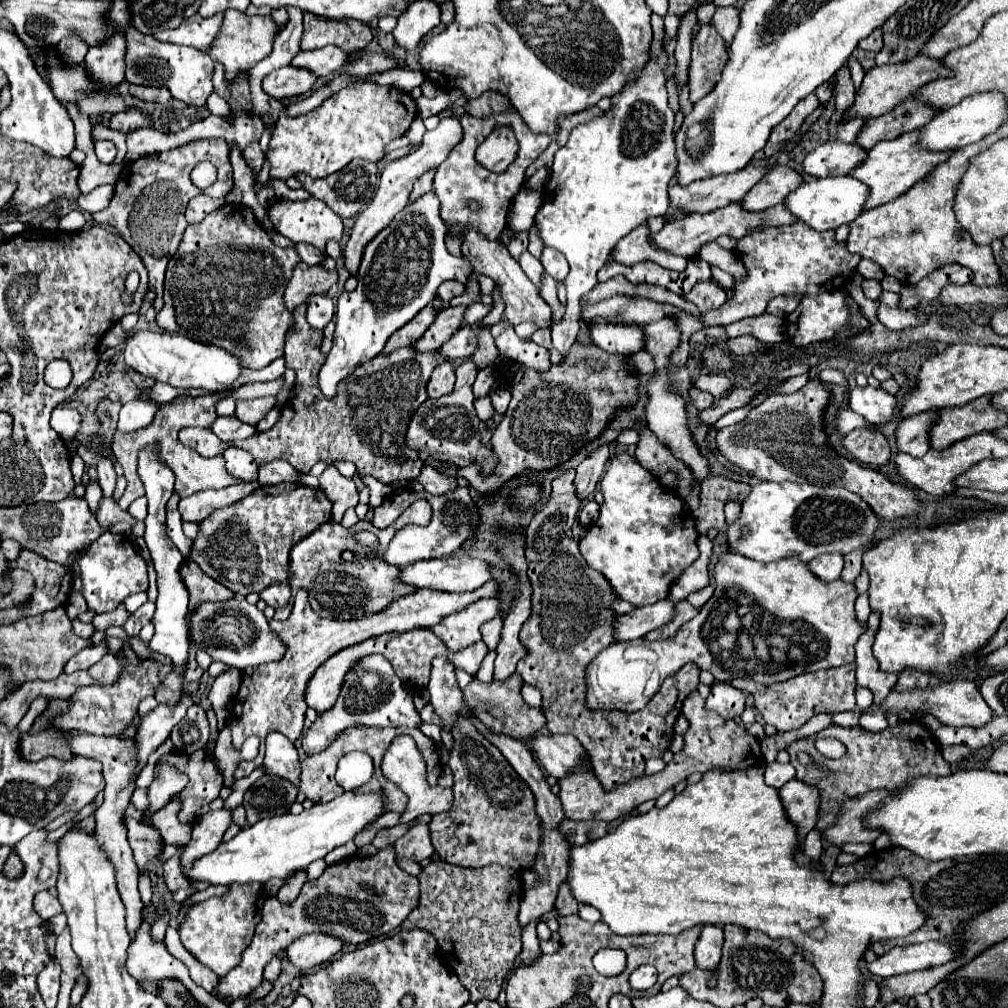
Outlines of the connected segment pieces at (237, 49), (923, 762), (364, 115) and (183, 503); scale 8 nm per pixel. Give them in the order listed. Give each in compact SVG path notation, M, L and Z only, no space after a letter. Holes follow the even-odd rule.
M228 9L224 13L218 37L214 39L212 47L204 49L204 53L210 55L214 61L222 63L226 81L234 81L236 75L248 73L250 67L254 67L262 57L266 57L266 53L270 53L270 45L274 43L274 39L276 39L276 23L272 17L260 17L260 15L248 17L246 13Z
M828 727L812 737L796 739L794 743L790 743L786 747L786 751L790 753L790 763L796 769L796 779L806 785L812 785L820 791L820 809L818 809L818 821L816 821L818 831L826 829L826 825L830 825L830 821L834 821L834 809L838 809L838 801L842 797L856 797L856 795L862 795L862 793L868 793L874 789L890 789L892 791L892 789L906 785L916 775L938 775L938 777L950 775L950 765L944 761L942 753L940 753L940 745L934 741L934 737L930 733L926 733L926 747L918 749L912 739L906 739L906 737L898 739L890 731L870 733L870 731L864 731L862 727ZM816 737L840 739L846 745L846 755L836 761L826 759L814 747ZM798 751L808 753L812 759L812 765L808 765L808 767L800 765L796 759Z
M378 83L346 87L308 115L288 117L286 111L282 111L266 151L270 179L286 181L298 173L326 177L344 169L354 157L380 161L390 139L402 137L414 117L416 105L408 93Z
M252 481L252 483L238 483L232 487L220 489L220 491L212 491L212 489L200 491L200 493L182 497L178 509L180 509L180 515L184 521L198 523L198 521L202 521L202 517L210 515L220 505L230 505L230 503L246 497L246 493L252 493L256 487L258 487L258 483Z

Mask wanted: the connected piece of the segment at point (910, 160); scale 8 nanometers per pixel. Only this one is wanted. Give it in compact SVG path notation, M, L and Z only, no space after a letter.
M914 131L912 133L904 133L892 141L880 141L878 145L874 145L866 159L854 167L848 175L862 181L868 187L868 199L864 203L864 209L874 209L878 205L884 205L888 201L894 201L894 197L900 197L902 193L906 193L906 189L910 189L910 185L914 185L918 179L926 177L926 173L930 173L930 169L938 163L942 163L946 157L950 157L950 153L922 153L922 149L914 149Z

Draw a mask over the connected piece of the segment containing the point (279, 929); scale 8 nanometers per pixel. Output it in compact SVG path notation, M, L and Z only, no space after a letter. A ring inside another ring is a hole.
M392 847L378 851L372 859L358 859L350 857L348 861L336 863L326 867L326 871L314 881L304 883L298 899L290 905L282 905L276 897L266 899L262 907L262 921L258 923L256 935L248 945L246 953L242 955L242 965L232 969L226 977L218 983L218 993L226 997L240 997L248 995L256 989L262 981L264 965L284 947L288 947L294 937L320 931L342 937L346 943L366 943L372 937L380 937L390 933L392 929L400 927L408 913L418 907L418 879L404 873L396 865L396 853ZM366 883L378 891L378 895L366 895L360 885Z

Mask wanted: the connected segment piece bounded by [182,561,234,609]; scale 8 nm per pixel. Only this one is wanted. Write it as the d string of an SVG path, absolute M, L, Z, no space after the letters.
M192 561L182 563L182 579L186 581L190 593L190 609L194 609L198 601L226 601L228 597L234 597L230 589L226 589L212 577L206 577L206 573L202 573L202 569L198 569Z

